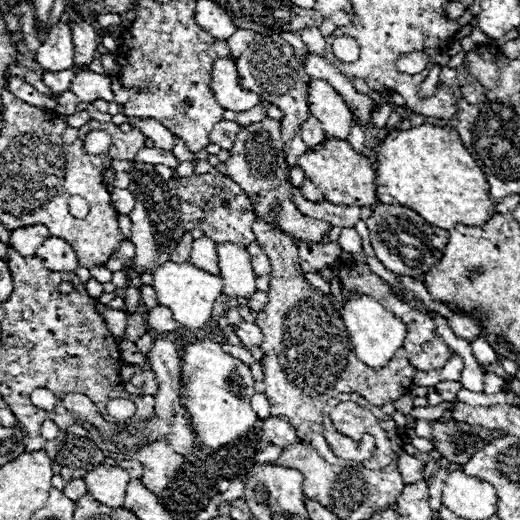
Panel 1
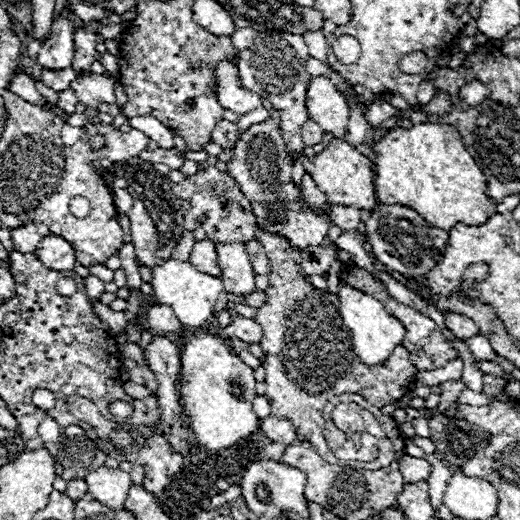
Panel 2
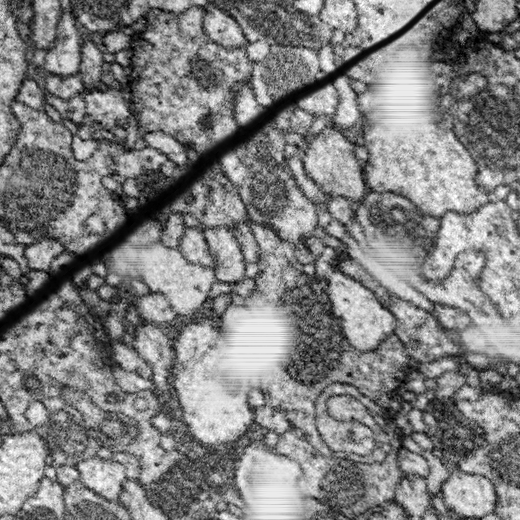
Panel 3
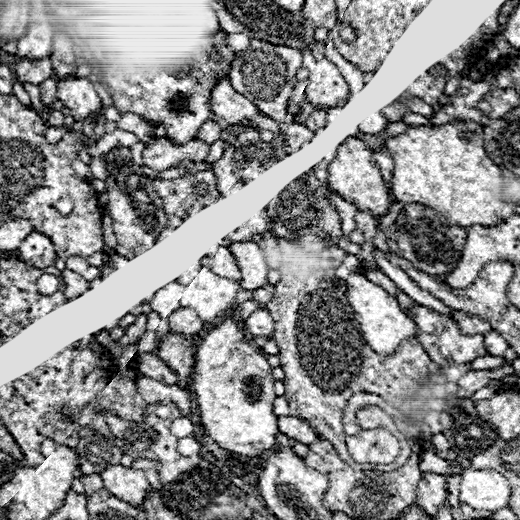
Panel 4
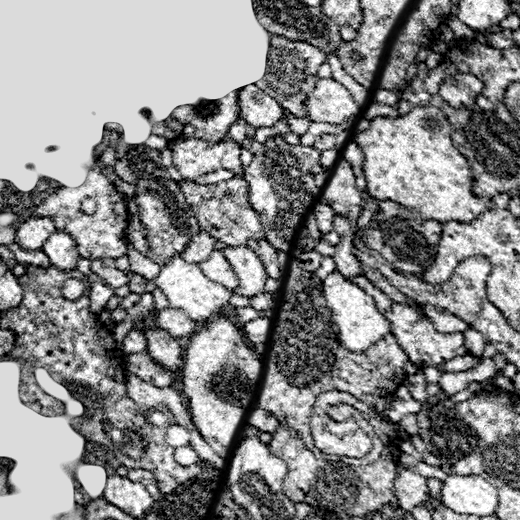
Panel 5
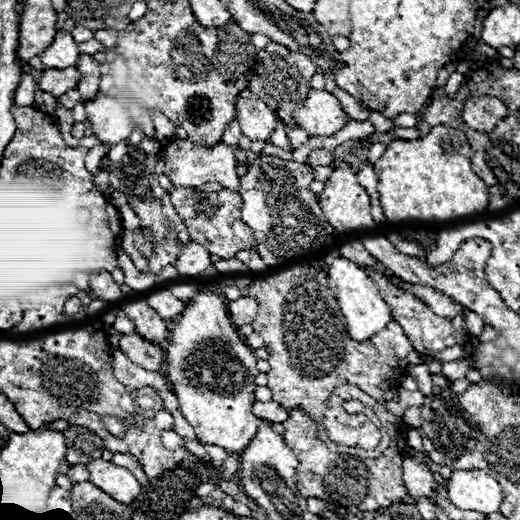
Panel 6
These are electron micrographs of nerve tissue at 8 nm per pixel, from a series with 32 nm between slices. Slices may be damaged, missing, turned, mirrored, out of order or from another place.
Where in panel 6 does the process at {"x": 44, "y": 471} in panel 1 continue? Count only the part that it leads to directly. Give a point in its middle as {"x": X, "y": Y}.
{"x": 27, "y": 468}

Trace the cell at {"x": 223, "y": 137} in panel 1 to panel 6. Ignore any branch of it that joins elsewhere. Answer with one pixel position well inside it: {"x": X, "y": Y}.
{"x": 232, "y": 135}

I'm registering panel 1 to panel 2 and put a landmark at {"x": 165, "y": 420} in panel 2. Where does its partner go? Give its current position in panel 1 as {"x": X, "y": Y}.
{"x": 165, "y": 420}

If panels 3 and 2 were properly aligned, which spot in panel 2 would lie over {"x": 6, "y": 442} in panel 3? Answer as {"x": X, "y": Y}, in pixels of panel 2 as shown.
{"x": 19, "y": 458}

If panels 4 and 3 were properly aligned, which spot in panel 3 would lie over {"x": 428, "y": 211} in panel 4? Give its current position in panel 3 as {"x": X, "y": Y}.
{"x": 402, "y": 199}

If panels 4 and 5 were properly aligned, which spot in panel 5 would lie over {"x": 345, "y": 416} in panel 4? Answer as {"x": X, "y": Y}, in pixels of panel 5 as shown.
{"x": 311, "y": 409}

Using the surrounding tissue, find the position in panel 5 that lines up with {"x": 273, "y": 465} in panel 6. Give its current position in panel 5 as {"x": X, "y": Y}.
{"x": 261, "y": 473}

